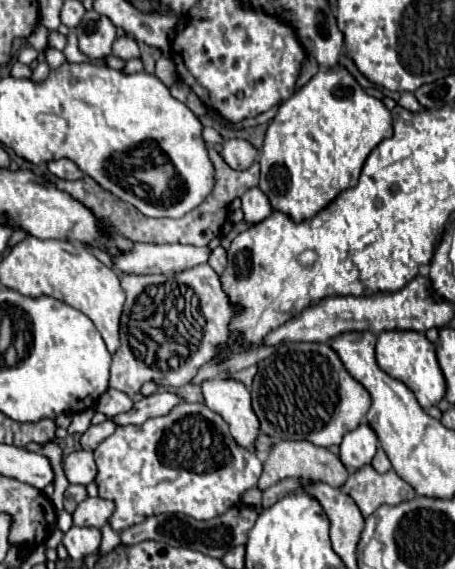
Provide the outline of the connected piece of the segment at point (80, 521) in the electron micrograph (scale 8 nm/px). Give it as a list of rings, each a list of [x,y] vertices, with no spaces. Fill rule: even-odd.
[[[86,498],[82,504],[78,504],[72,520],[76,526],[94,526],[102,528],[110,522],[114,514],[114,502],[104,498]]]

